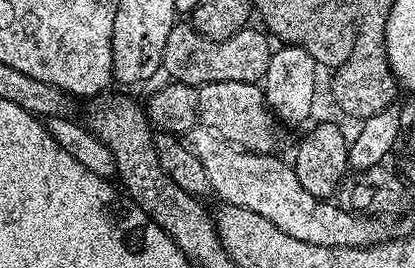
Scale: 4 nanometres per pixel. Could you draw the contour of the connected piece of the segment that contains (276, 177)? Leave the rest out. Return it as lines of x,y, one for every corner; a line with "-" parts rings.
194,128
183,135
183,145
188,146
198,160
202,160
202,168
206,168
206,180
211,193
217,194
220,202
238,204
242,208
250,208
250,212
258,212
258,216
266,216
275,226
282,228
286,236
294,236
294,240
302,240
306,244
315,246
375,246
386,238
384,226
379,217
369,216
364,212
342,210
335,201
315,198
298,184
298,176
291,165
288,166
282,159
272,154
251,154
249,150
242,150
233,146
222,138
214,128

